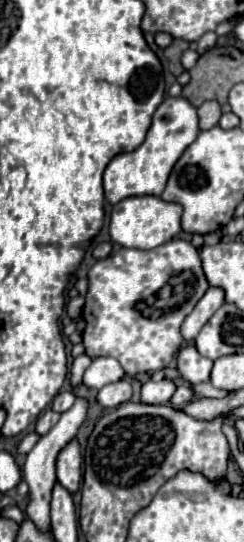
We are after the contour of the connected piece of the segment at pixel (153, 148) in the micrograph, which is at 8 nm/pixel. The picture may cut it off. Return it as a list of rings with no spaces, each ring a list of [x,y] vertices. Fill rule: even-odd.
[[[166,97],[152,117],[152,125],[144,143],[130,151],[116,155],[106,171],[104,171],[104,195],[108,203],[118,203],[120,199],[132,195],[160,195],[166,187],[168,175],[176,163],[176,159],[184,153],[188,143],[192,143],[198,135],[198,113],[184,97]]]

